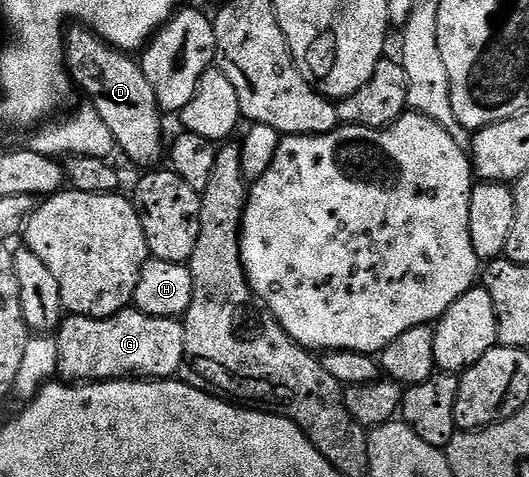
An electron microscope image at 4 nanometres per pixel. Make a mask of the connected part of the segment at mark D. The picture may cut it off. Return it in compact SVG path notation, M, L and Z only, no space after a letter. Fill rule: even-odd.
M73 26L66 31L65 62L74 85L93 99L91 107L107 122L107 130L111 130L119 152L141 170L156 169L167 152L167 140L161 137L163 113L140 63L130 53L119 51L84 26Z

